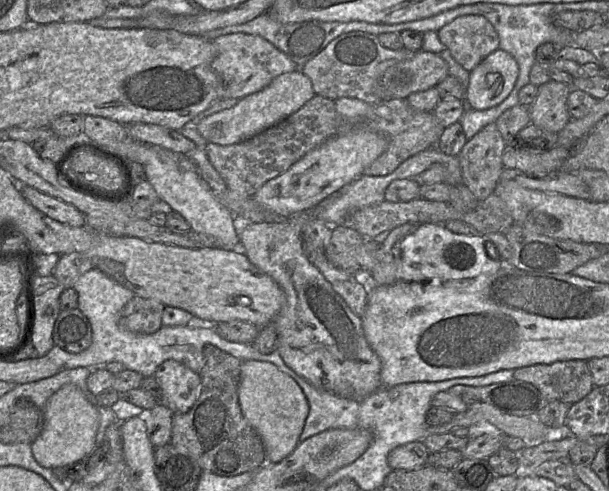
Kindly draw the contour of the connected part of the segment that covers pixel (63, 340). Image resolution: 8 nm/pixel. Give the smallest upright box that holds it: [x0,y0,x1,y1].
[52,308,92,353]

